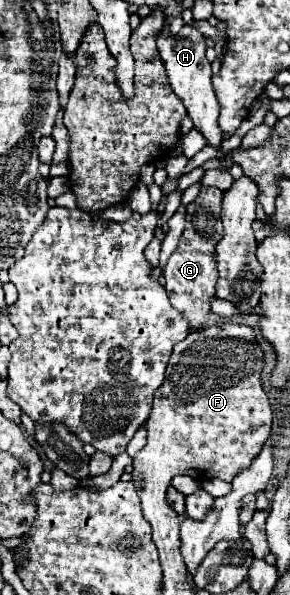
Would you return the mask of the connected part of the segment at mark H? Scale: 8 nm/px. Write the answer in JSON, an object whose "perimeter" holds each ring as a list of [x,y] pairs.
{"perimeter":[[[184,26],[180,34],[162,34],[158,36],[158,52],[164,62],[168,82],[174,90],[174,94],[182,100],[182,104],[188,110],[188,116],[192,118],[194,128],[206,138],[206,144],[220,150],[222,144],[222,130],[218,126],[218,100],[212,88],[212,70],[210,62],[206,60],[206,40],[204,36],[194,30],[192,26]]]}

